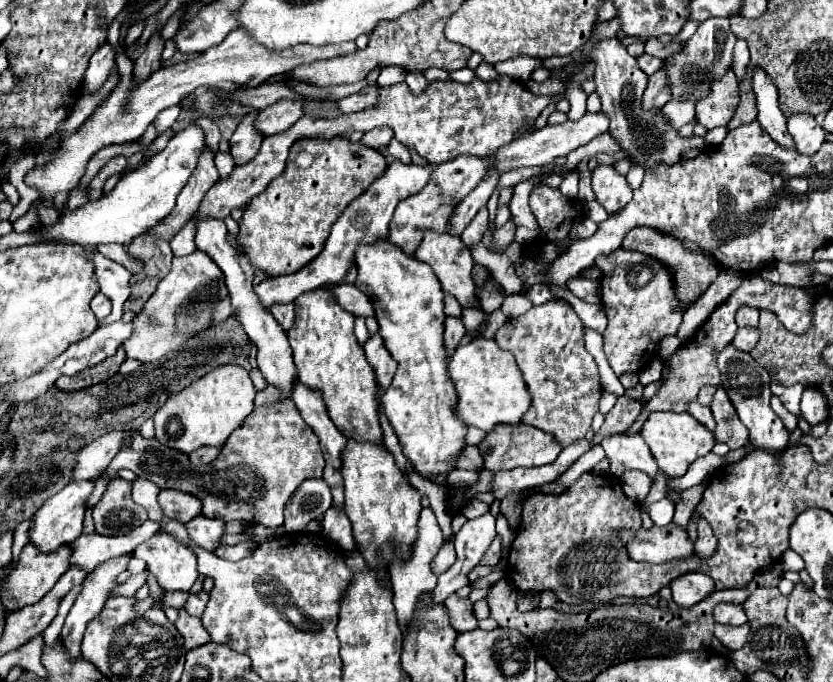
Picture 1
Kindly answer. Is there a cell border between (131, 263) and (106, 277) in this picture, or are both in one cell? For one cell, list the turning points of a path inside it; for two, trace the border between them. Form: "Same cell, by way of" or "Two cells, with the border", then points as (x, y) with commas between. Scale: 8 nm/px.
Two cells, with the border (95, 249), (104, 257), (129, 269), (132, 274)

